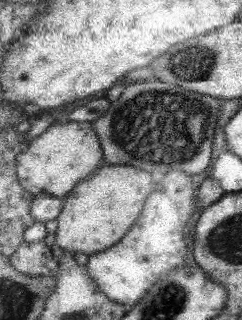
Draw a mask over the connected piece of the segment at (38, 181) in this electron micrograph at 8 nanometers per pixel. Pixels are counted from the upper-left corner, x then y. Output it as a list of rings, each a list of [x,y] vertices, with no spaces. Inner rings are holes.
[[[63,120],[61,123],[52,123],[40,136],[31,141],[32,143],[28,143],[27,150],[17,157],[17,174],[22,187],[35,196],[48,194],[65,199],[81,181],[92,177],[105,164],[101,139],[91,121]]]

